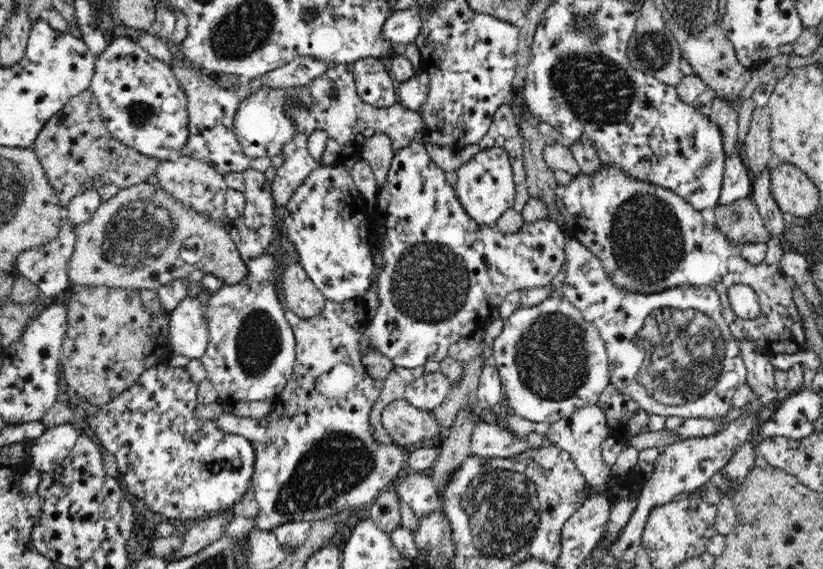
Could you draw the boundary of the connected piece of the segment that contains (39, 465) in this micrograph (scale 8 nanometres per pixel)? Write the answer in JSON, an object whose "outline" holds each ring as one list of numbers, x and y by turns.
{"outline":[[71,420,48,427,42,436,33,440,30,454,32,467,38,471,56,469,72,452,80,435,78,425]]}

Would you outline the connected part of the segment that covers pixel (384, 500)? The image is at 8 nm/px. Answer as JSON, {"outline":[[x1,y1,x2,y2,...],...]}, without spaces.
{"outline":[[391,488,378,493,376,499,370,504,369,518,378,524,386,533,401,525,400,508,398,496]]}

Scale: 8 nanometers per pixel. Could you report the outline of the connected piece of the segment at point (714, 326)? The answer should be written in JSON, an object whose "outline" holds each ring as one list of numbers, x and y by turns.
{"outline":[[578,239,566,243,567,273,562,284,563,297,582,311,588,323,600,333,609,360,609,384,622,396,629,396,648,414,716,418,726,416,733,407,736,389,747,380,739,340,732,334,723,315,721,297,707,286,682,285,660,293,633,292,610,279,602,259]]}

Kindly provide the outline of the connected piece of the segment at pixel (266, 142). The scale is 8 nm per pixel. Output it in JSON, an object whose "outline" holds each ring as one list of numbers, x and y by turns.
{"outline":[[308,85,292,86,292,88,269,88,262,86,254,92,250,92,246,98,238,103,236,116,234,117,234,132,243,152,252,158,274,157,280,155,283,149,294,140,298,134,298,125,294,119,290,119,288,110,290,104,299,104,301,108,312,108,314,96]]}

